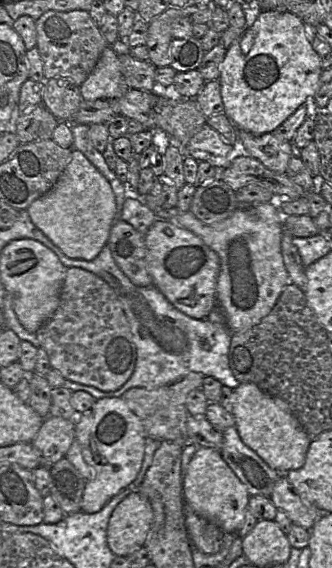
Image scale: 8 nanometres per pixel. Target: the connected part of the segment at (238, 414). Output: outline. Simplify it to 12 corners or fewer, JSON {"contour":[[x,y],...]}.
{"contour":[[253,383],[233,390],[242,442],[285,475],[311,439],[284,400]]}

